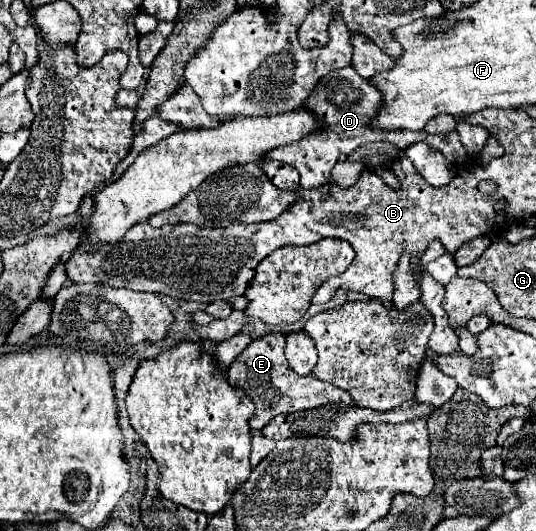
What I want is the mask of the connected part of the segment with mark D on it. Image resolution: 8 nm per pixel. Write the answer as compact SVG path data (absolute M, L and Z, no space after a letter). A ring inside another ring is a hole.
M353 67L345 69L335 69L327 77L321 79L317 89L311 93L309 101L305 103L305 109L313 111L317 119L321 121L321 129L311 133L309 137L303 137L301 141L293 145L285 145L281 149L275 149L269 153L269 159L283 161L287 165L293 165L301 173L301 187L319 187L329 181L333 165L339 161L339 155L347 157L353 153L357 147L373 141L385 141L395 145L397 149L407 149L413 143L427 143L429 147L443 151L445 147L441 145L443 137L441 135L429 135L425 131L421 133L409 133L407 129L397 129L397 131L387 131L387 129L375 129L371 127L371 121L379 115L383 105L383 95L369 83L365 81Z

